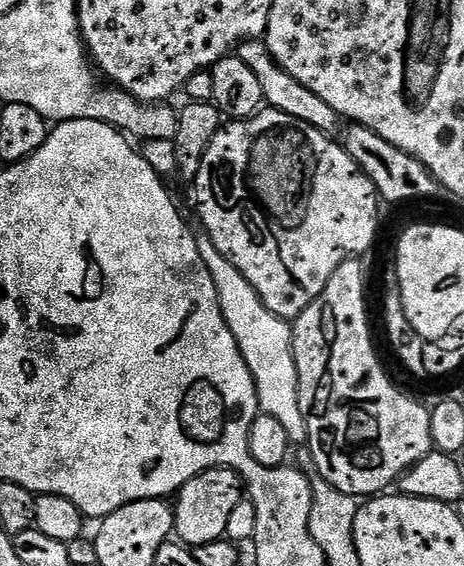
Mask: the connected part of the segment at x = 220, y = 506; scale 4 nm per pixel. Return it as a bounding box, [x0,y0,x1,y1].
[172,470,244,548]

